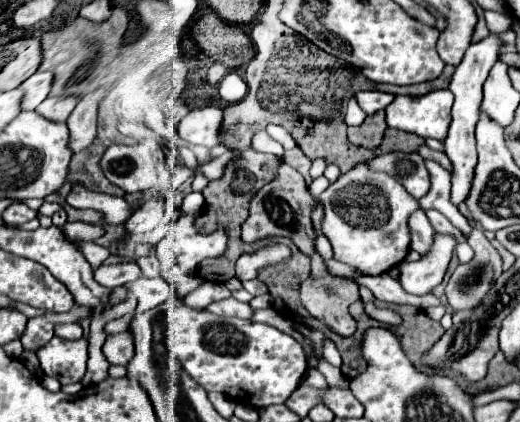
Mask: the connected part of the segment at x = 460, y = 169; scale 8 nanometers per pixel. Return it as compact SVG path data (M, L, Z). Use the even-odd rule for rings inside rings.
M491 34L489 38L485 38L477 44L471 44L467 48L461 64L457 66L453 80L451 80L451 86L449 86L449 90L455 96L455 104L453 104L453 122L451 122L451 128L449 128L449 136L445 140L445 154L453 162L453 176L451 176L451 182L453 182L451 200L453 200L453 204L461 204L471 190L471 180L473 180L473 174L475 174L473 170L477 166L477 150L475 150L475 134L473 134L475 124L479 120L477 108L481 106L483 82L485 82L491 66L497 62L499 46L501 46L501 40L495 34Z

